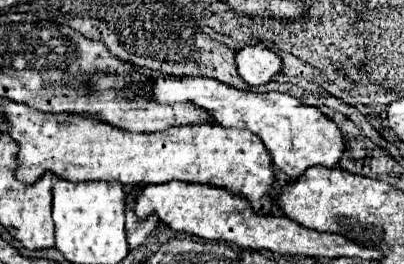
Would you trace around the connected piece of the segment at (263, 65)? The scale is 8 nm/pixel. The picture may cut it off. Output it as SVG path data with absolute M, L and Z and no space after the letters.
M264 43L246 45L236 53L236 69L248 85L264 85L280 73L282 61Z

